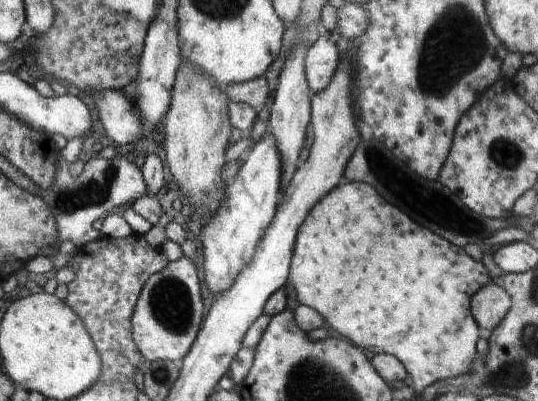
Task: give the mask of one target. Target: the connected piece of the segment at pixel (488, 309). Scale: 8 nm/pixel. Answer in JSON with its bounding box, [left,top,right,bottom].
[471,283,512,335]

